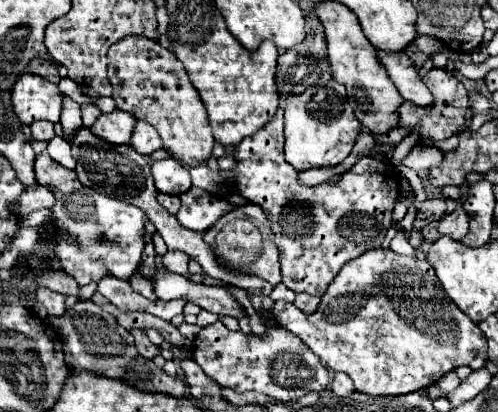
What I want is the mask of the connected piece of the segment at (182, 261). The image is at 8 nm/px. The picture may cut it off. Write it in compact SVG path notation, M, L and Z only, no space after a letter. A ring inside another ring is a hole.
M168 250L164 254L164 268L168 272L176 272L176 274L188 274L188 254L180 252L180 250Z

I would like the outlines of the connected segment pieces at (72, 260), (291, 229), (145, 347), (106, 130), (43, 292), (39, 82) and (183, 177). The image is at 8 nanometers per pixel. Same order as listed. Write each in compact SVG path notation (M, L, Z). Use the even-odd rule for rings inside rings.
M42 152L36 158L34 170L36 170L36 180L42 186L56 188L52 190L54 224L66 230L74 238L74 244L84 254L84 256L58 256L60 268L66 274L70 274L80 286L90 284L90 282L100 282L108 274L120 280L130 280L138 272L140 256L146 244L144 240L146 214L132 204L124 204L116 198L108 198L104 194L96 194L94 190L88 190L86 186L80 184L74 170L66 170L64 166L54 162L48 156L48 152Z
M280 108L276 116L254 136L244 138L234 150L236 158L236 168L232 170L234 174L234 188L252 204L258 204L264 214L268 216L272 224L272 232L276 236L276 246L280 250L280 264L282 264L282 282L286 288L298 292L306 292L312 296L322 296L328 288L328 284L334 280L334 276L340 272L340 268L350 262L352 258L364 254L366 250L378 248L384 240L386 230L392 226L392 210L396 200L400 198L400 188L398 188L398 174L394 168L376 158L360 158L352 170L344 172L342 178L334 184L320 184L314 188L298 184L298 172L284 160L284 110ZM366 222L362 228L360 224Z
M130 330L132 336L134 336L134 342L136 342L136 348L138 348L138 354L144 356L144 358L154 358L156 354L160 354L160 348L154 346L148 336L144 334L144 330Z
M114 110L110 114L100 114L98 120L90 126L90 132L110 144L128 144L132 128L136 124L136 118L132 114Z
M38 288L38 290L36 290L36 300L46 306L46 310L48 310L50 316L60 316L60 314L66 312L66 306L64 306L66 296L64 296L64 294L52 292L52 290L48 290L48 288Z
M22 74L12 88L12 104L16 116L26 126L34 120L48 120L56 124L62 112L62 92L56 84L42 76Z
M164 158L158 162L152 162L152 176L154 176L158 192L162 192L162 194L180 196L180 194L188 192L188 188L192 188L188 168L184 168L174 158Z

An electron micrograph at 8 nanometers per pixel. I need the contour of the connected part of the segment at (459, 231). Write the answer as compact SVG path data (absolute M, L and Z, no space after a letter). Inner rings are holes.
M458 204L458 208L452 214L446 214L438 222L438 232L442 236L448 234L452 240L462 240L468 234L468 214L464 212L462 204Z

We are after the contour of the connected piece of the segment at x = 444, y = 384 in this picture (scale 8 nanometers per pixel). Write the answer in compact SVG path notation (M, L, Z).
M451 371L436 384L440 390L444 390L444 392L452 392L452 390L456 390L458 386L460 386L460 378L458 378L455 371Z

